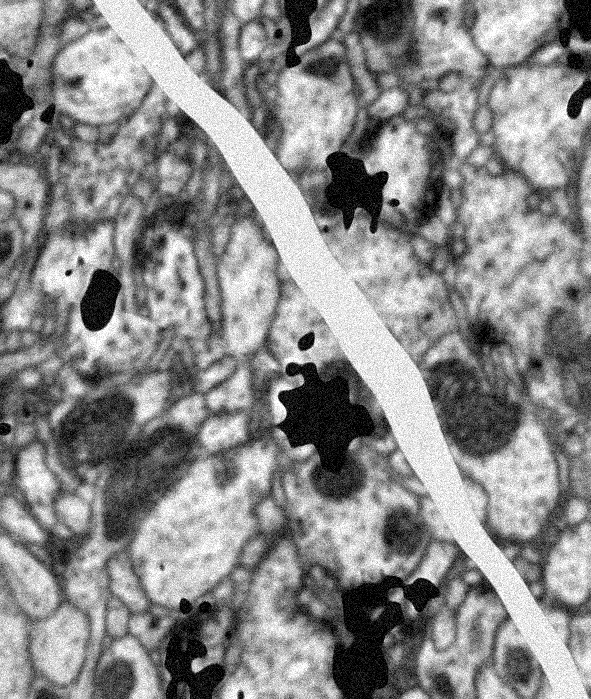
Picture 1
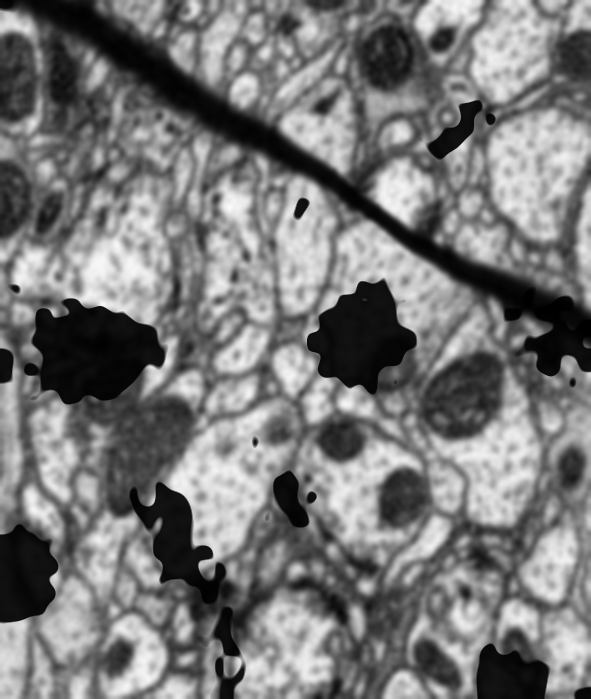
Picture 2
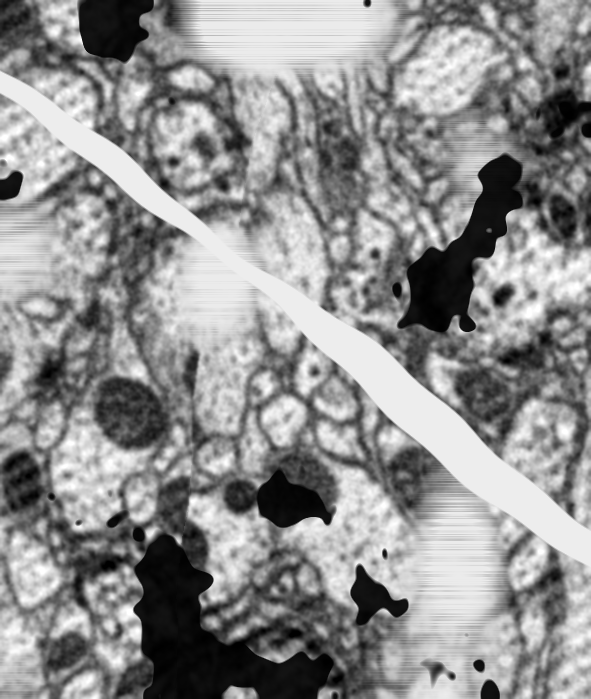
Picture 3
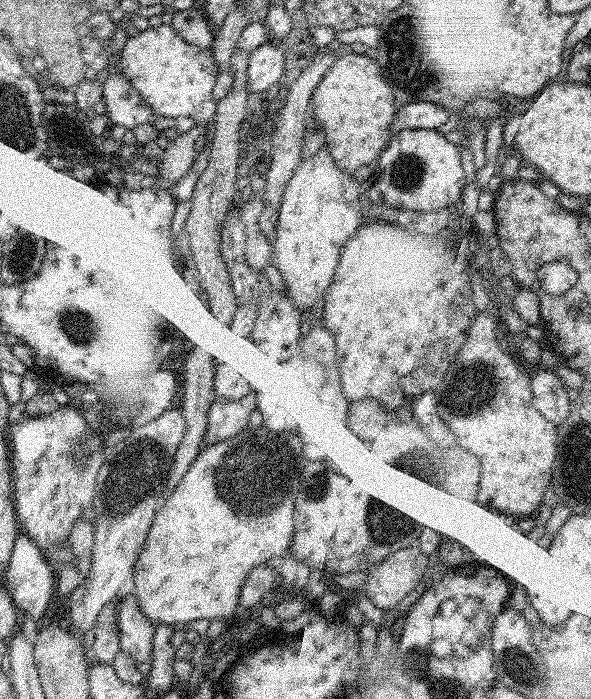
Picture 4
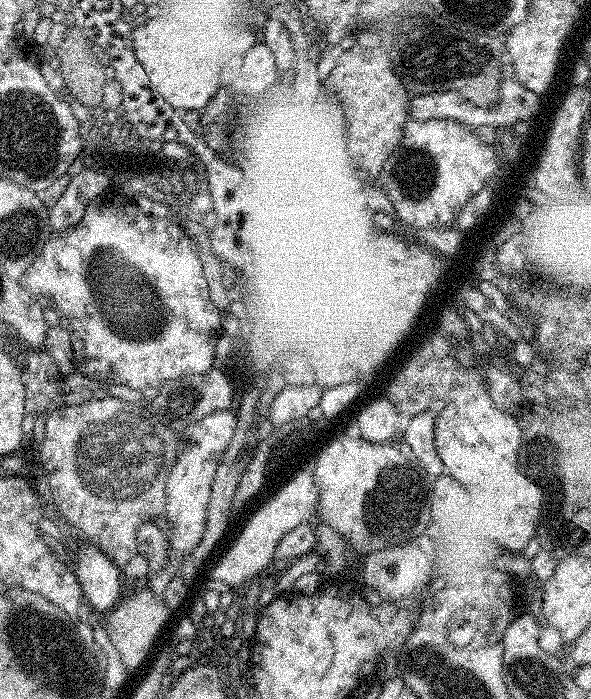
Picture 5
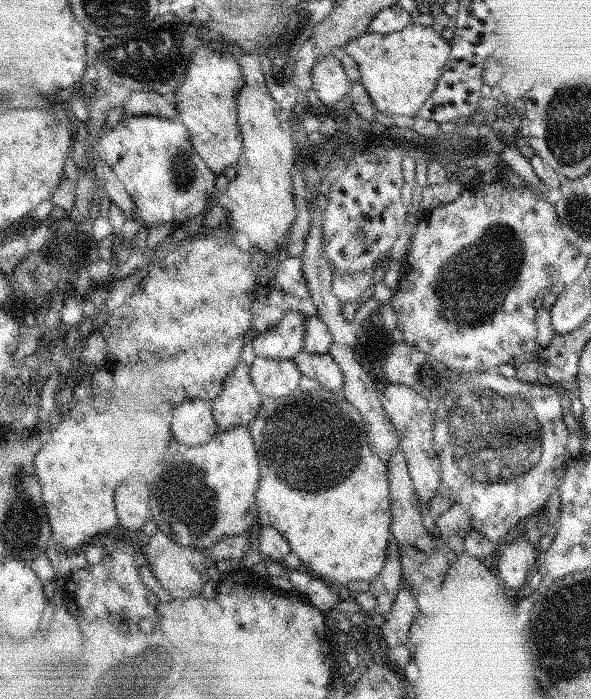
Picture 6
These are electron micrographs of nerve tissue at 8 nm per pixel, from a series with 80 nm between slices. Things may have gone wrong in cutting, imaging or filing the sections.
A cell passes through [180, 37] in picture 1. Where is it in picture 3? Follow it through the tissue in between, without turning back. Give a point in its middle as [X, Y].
[413, 28]

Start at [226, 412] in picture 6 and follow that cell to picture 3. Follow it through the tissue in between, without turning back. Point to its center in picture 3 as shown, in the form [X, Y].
[253, 449]

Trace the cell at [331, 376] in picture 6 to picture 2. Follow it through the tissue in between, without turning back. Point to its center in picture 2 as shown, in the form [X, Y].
[227, 397]

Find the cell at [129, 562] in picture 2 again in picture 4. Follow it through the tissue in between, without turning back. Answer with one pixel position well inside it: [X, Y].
[135, 632]

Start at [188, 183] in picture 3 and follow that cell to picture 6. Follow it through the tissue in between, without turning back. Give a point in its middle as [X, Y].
[152, 156]

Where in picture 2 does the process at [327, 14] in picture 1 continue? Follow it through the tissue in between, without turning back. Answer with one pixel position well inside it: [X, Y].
[297, 83]

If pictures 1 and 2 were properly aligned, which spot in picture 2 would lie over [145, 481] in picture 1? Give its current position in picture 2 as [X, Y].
[147, 453]

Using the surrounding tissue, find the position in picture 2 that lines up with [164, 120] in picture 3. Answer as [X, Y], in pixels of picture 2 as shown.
[429, 172]

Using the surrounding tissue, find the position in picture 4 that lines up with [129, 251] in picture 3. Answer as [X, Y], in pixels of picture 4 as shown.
[474, 231]

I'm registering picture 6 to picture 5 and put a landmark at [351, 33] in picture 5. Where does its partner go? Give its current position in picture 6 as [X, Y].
[235, 40]

